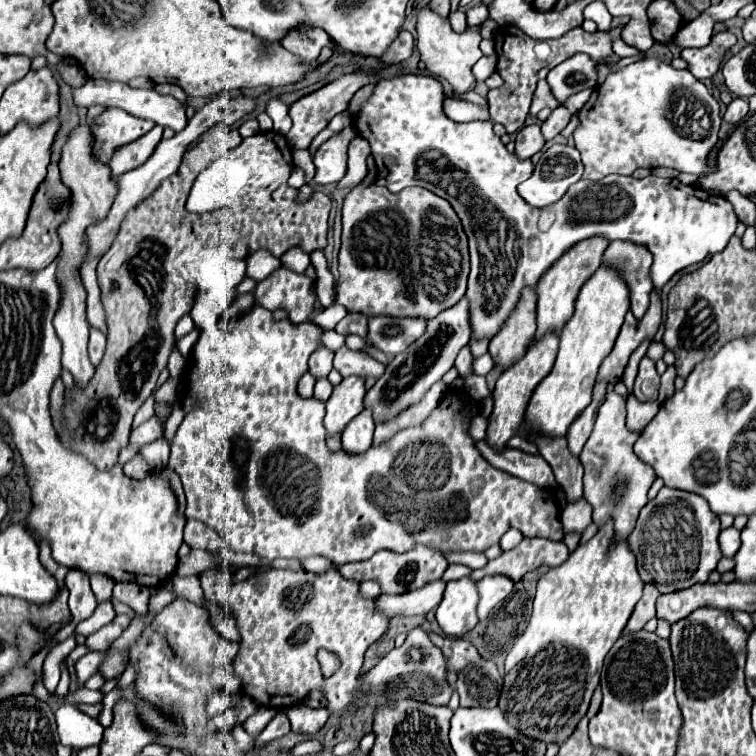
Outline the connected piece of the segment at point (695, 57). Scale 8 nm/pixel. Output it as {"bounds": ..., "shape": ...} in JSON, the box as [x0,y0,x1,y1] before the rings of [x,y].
{"bounds":[682,31,736,79],"shape":[[[728,31],[720,32],[718,35],[714,35],[710,47],[702,47],[702,49],[682,49],[682,59],[688,61],[690,73],[696,79],[708,79],[708,77],[712,77],[718,71],[724,53],[734,43],[736,43],[736,37],[732,33]]]}

